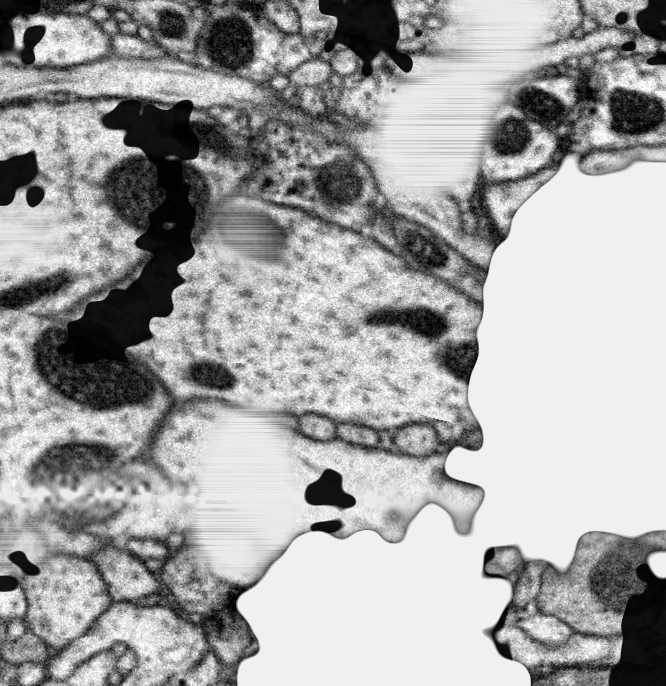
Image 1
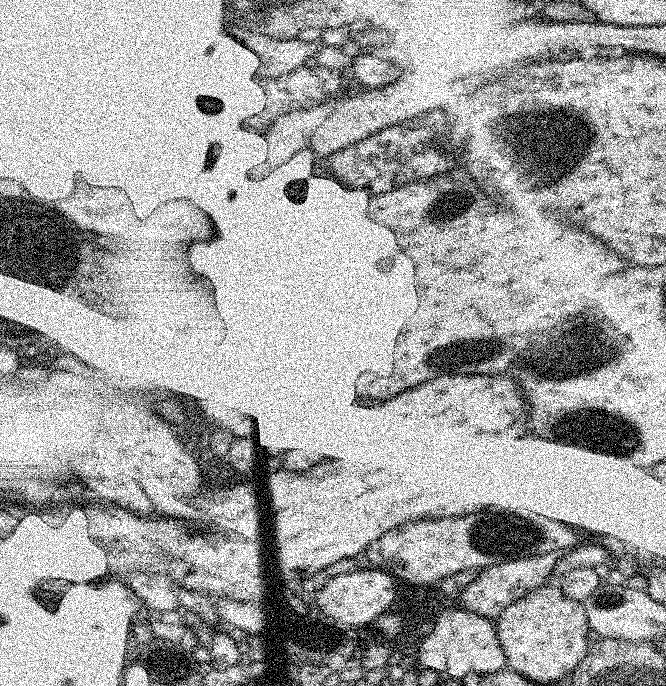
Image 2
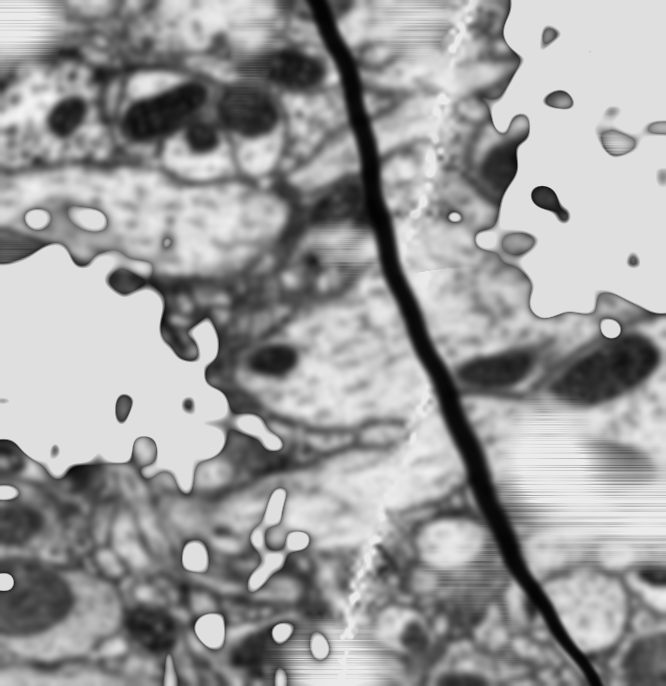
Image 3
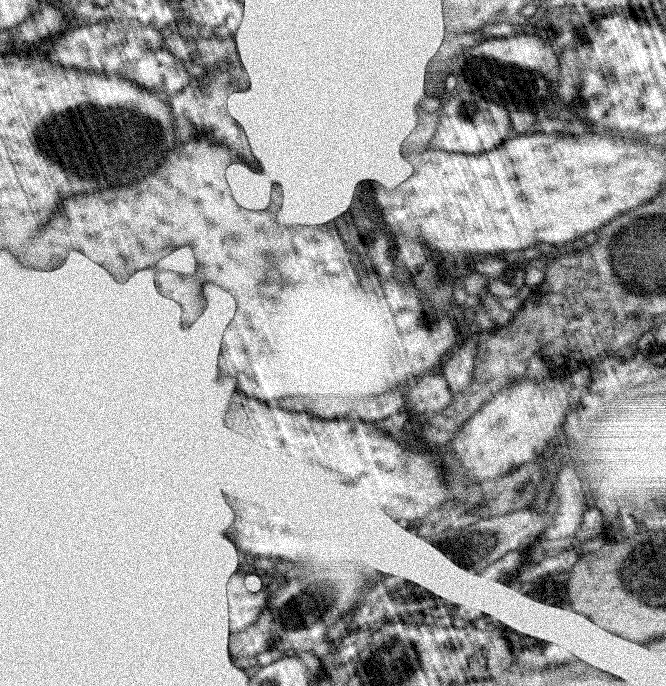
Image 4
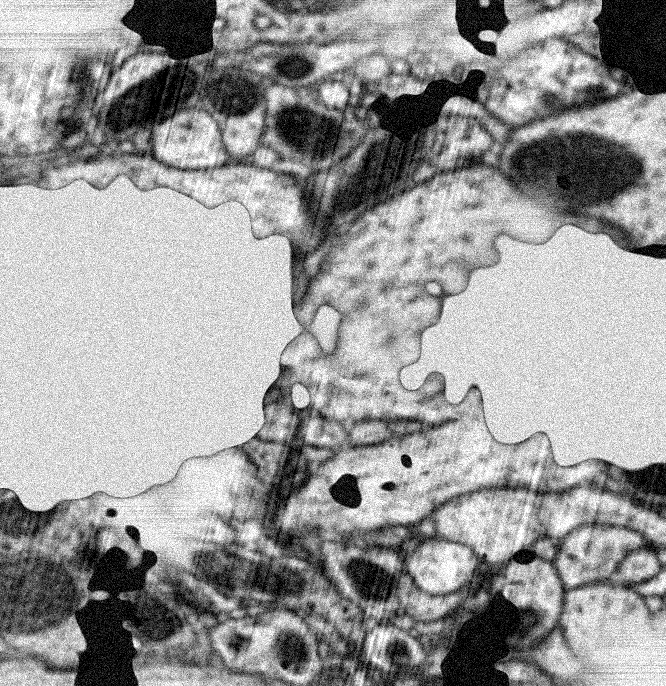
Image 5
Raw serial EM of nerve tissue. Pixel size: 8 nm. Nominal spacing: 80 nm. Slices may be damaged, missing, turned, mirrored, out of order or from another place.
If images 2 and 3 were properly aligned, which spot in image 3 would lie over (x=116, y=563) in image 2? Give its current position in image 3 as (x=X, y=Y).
(x=100, y=528)

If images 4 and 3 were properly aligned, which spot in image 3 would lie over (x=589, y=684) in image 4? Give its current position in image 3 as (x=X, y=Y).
(x=85, y=681)

